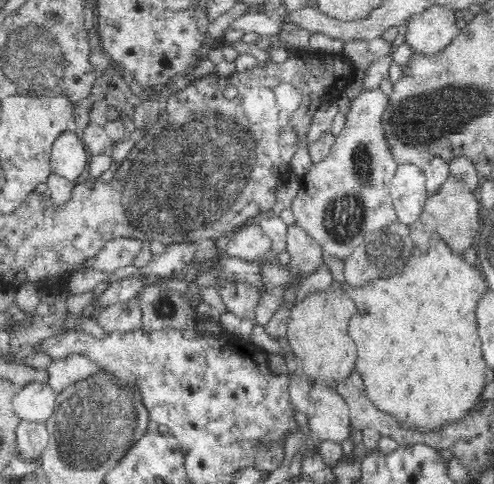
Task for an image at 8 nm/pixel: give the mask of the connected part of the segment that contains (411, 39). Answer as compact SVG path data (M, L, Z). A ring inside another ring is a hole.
M428 4L422 12L408 18L406 42L420 52L442 50L460 31L455 11L445 4Z

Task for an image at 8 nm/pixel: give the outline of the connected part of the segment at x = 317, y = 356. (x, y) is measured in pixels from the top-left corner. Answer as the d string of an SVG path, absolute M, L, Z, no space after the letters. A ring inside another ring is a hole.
M334 280L328 288L316 290L304 299L297 300L291 308L285 334L294 354L300 358L303 372L322 381L336 376L348 377L348 373L355 368L357 350L350 339L347 324L356 308L354 299L344 290L340 280Z

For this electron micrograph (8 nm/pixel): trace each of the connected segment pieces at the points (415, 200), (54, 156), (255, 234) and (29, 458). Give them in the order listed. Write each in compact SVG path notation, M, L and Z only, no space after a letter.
M399 163L389 186L389 193L399 222L411 225L424 210L429 196L425 170L419 165Z
M72 126L54 138L49 159L52 172L70 180L76 181L87 170L88 158L83 141L78 138Z
M254 222L246 224L236 234L231 235L224 255L258 263L269 257L270 250L270 238Z
M20 419L15 431L15 452L12 458L18 456L22 462L38 462L48 445L47 423L40 420Z

